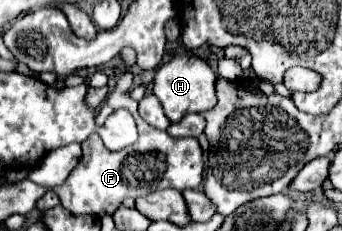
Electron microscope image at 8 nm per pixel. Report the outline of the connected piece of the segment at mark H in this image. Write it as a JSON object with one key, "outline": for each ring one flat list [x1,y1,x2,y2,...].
{"outline":[[174,54,158,68,154,76,154,96,162,102,168,120,178,122,182,116,190,112,204,112,214,106,216,102,214,84,216,84,216,74,204,60,186,54]]}

